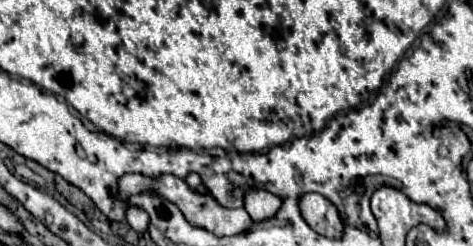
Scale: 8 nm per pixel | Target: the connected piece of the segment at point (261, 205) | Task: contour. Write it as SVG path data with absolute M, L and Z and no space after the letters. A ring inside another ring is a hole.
M248 189L244 207L252 221L264 221L275 215L281 206L281 199L264 189Z

